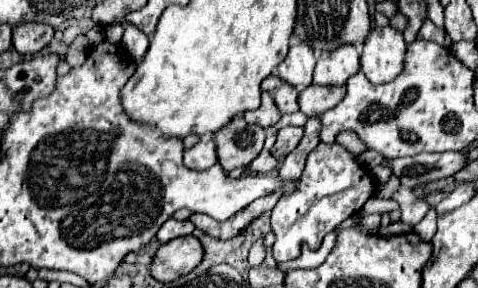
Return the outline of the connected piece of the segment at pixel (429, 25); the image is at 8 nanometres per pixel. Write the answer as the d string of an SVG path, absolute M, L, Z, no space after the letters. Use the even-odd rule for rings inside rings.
M425 18L423 20L423 26L421 26L421 36L425 38L425 40L437 42L439 45L449 48L453 43L448 34L435 26L429 18Z

